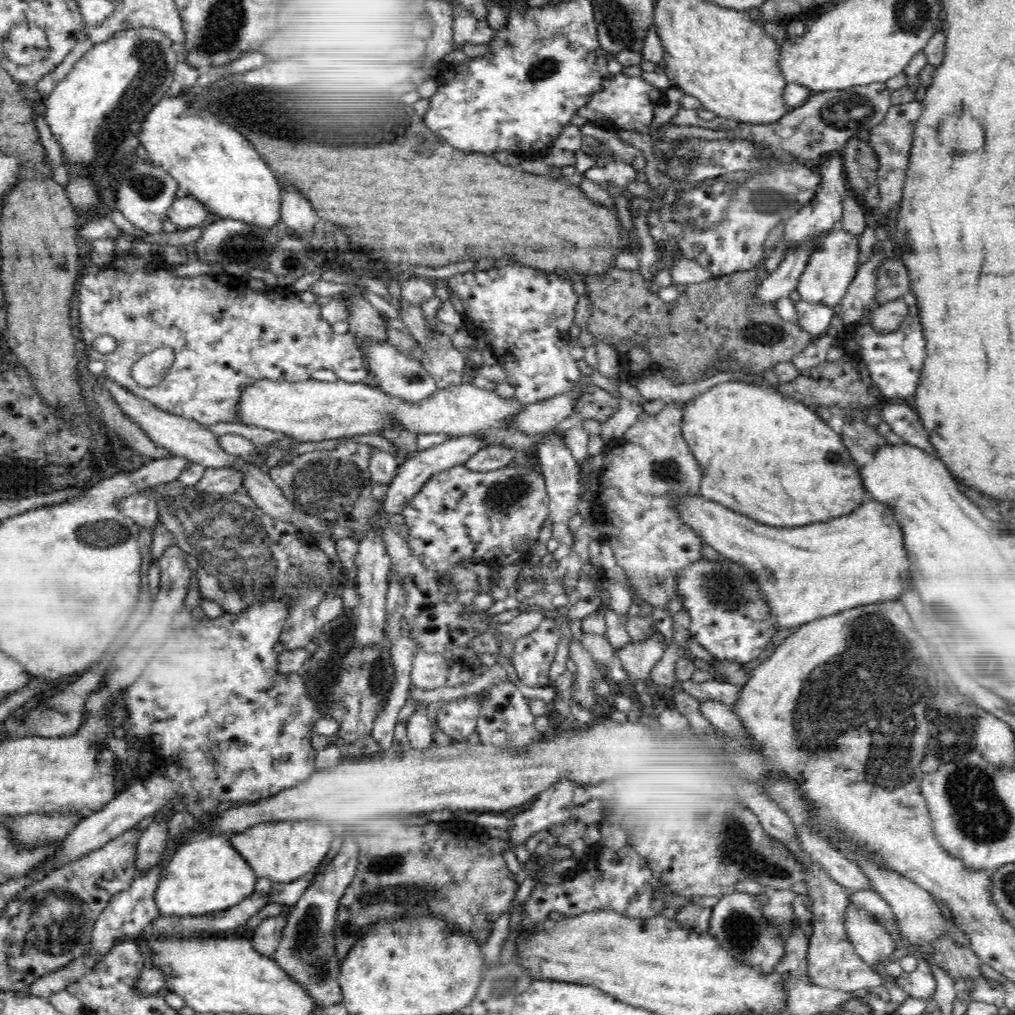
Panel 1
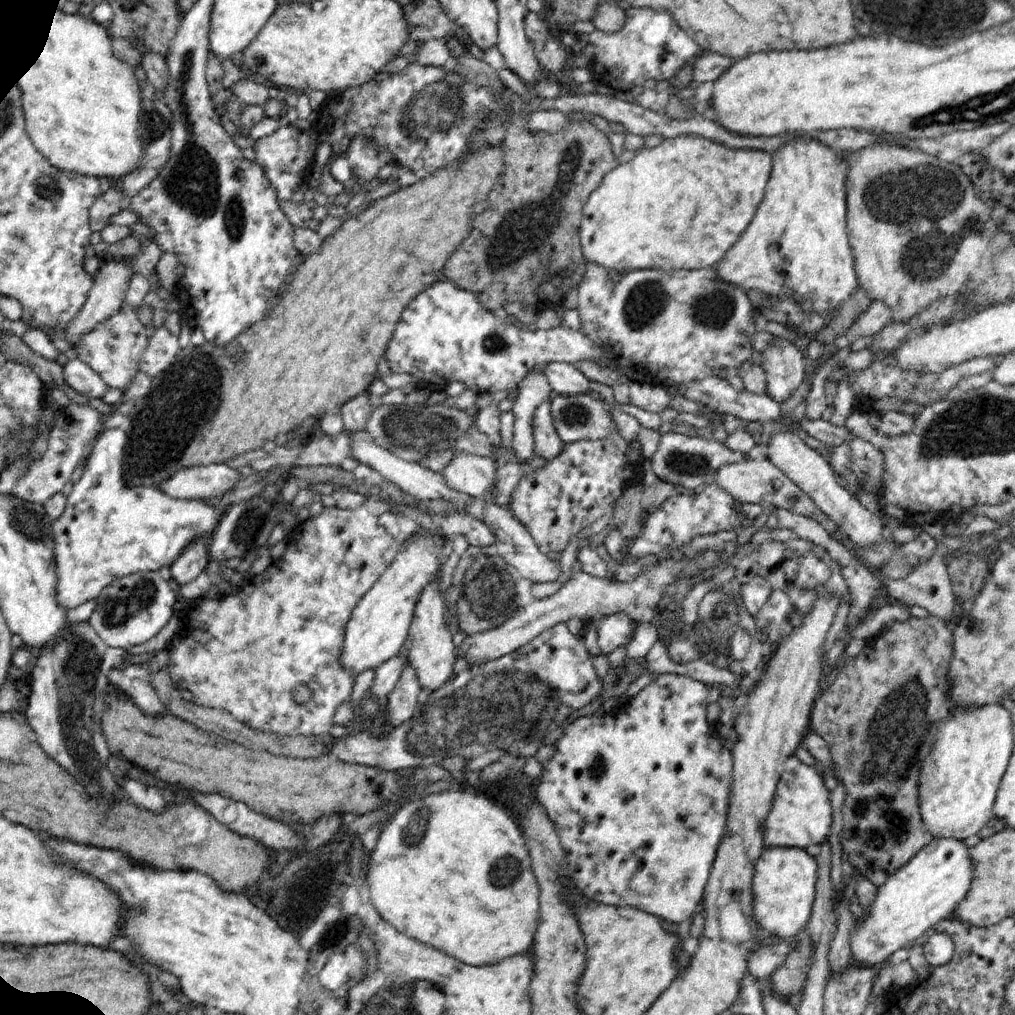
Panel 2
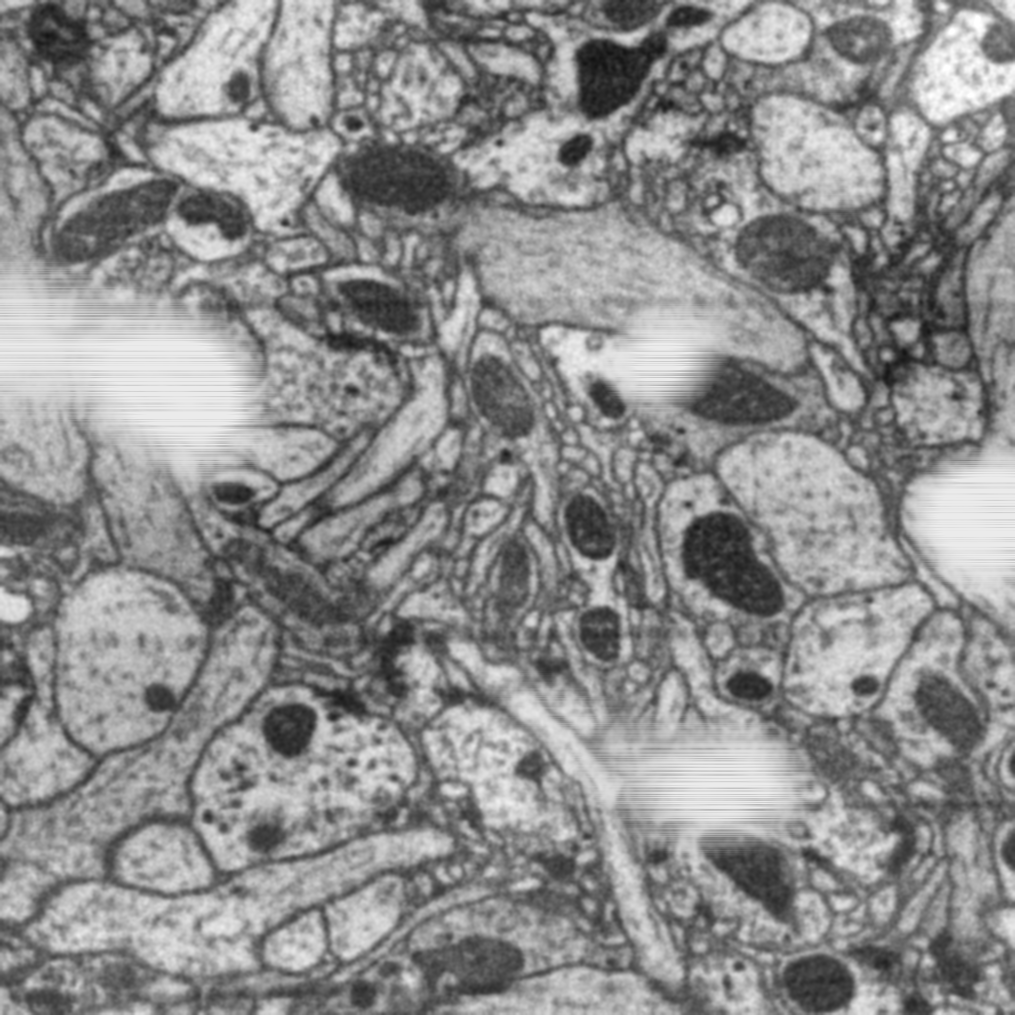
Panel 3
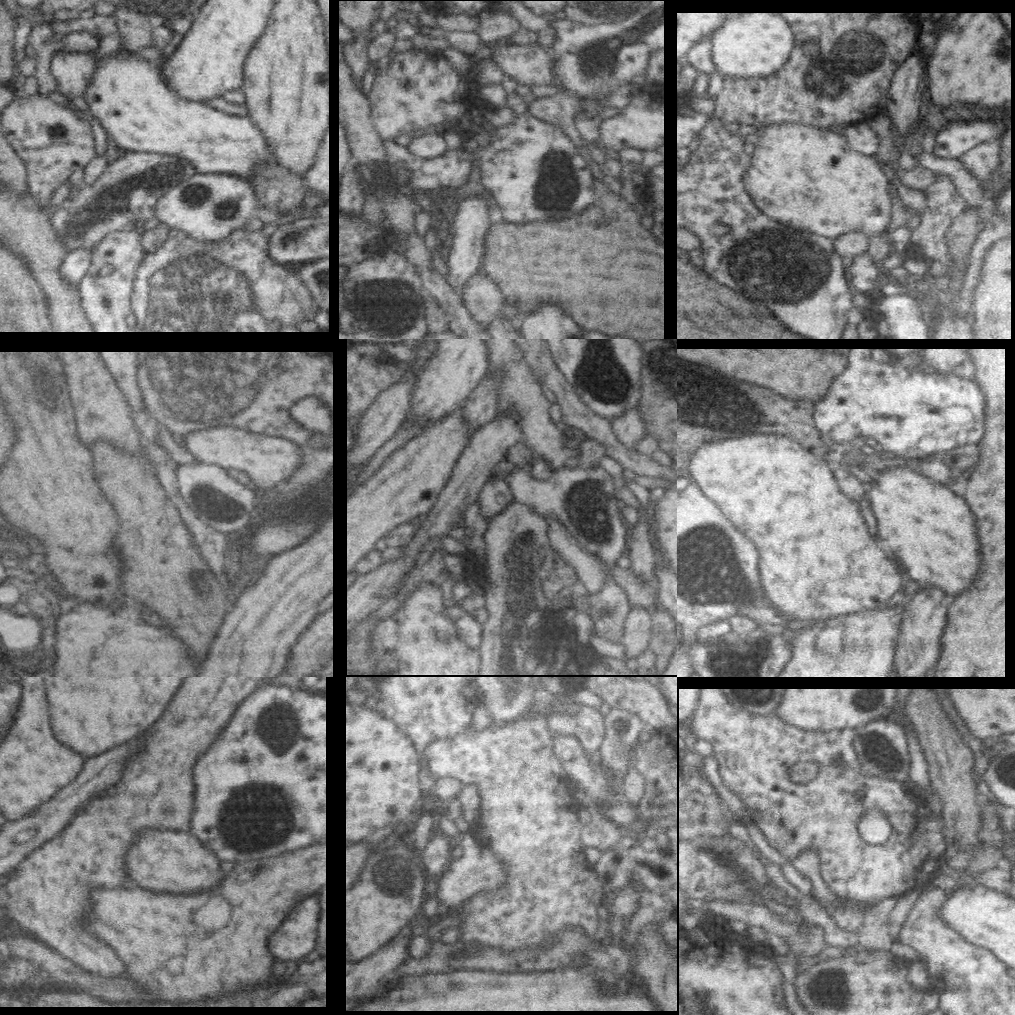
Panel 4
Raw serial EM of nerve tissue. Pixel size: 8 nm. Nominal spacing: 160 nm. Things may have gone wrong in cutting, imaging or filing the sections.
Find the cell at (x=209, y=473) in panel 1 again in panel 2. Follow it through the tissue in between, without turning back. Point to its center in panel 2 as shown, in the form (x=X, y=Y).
(x=431, y=645)

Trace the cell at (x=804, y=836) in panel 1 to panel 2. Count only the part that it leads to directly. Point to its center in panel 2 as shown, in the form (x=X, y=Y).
(x=1011, y=368)

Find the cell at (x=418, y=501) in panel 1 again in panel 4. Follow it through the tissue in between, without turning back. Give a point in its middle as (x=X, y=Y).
(x=495, y=495)

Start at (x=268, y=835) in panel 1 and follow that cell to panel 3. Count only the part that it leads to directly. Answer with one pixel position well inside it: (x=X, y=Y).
(x=358, y=922)

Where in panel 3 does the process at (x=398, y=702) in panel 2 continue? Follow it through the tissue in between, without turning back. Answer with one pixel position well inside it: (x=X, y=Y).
(x=293, y=497)

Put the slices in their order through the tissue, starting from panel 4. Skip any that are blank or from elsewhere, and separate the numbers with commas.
4, 3, 2, 1

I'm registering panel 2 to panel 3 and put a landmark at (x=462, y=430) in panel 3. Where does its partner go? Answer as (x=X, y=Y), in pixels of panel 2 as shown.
(x=428, y=481)

